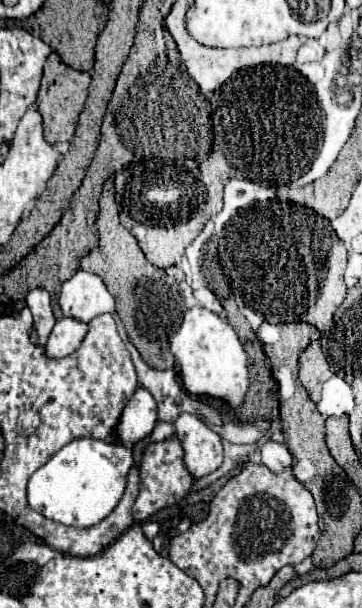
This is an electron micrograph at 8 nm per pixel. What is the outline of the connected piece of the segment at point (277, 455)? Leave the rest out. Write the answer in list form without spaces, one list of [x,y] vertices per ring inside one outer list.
[[[264,442],[260,450],[262,450],[262,464],[270,472],[280,474],[282,470],[286,470],[286,468],[292,466],[292,456],[290,456],[290,452],[288,452],[288,448],[284,444]]]

